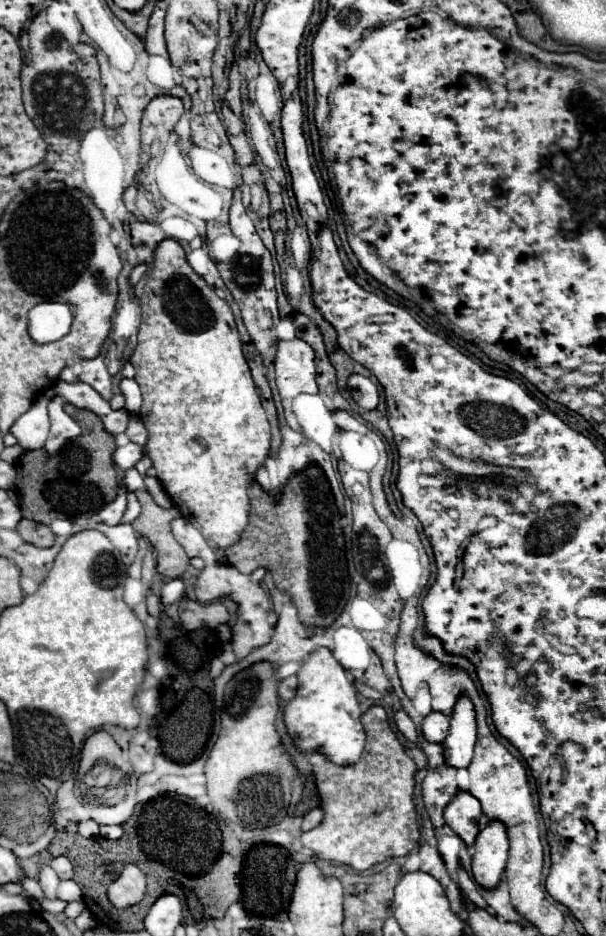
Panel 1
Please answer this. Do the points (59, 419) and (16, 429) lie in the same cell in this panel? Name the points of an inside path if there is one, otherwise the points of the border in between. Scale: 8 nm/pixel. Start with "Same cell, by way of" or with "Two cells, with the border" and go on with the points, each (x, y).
Two cells, with the border (45, 448), (45, 442), (49, 435), (50, 426), (49, 413), (47, 410), (49, 400)

